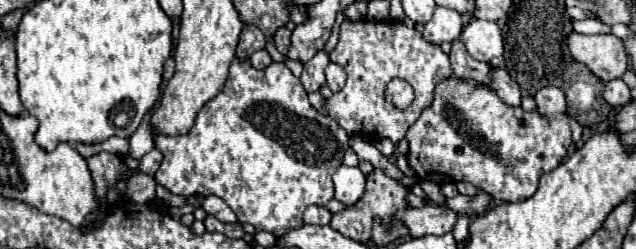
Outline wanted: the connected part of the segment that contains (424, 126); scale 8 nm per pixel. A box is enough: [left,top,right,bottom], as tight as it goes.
[406,76,572,202]

